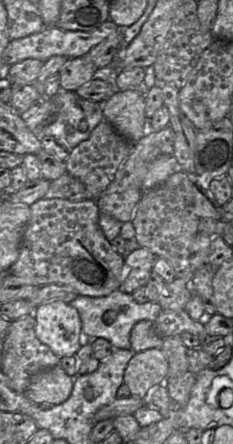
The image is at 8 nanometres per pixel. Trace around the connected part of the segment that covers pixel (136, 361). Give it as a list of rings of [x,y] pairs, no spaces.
[[[151,348],[136,353],[128,362],[123,383],[130,395],[144,400],[148,391],[164,384],[167,379],[168,361],[160,348]]]

